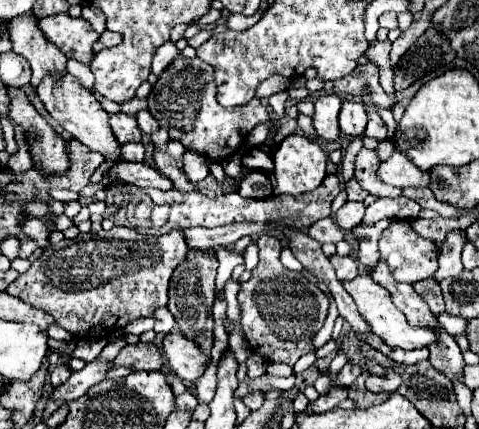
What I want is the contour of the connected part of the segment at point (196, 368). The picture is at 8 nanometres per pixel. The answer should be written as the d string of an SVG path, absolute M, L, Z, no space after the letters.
M175 332L165 336L161 350L163 350L171 370L179 378L191 382L191 386L203 376L207 366L213 362L211 356L201 354L201 348L195 342L191 342L183 334L175 334Z

